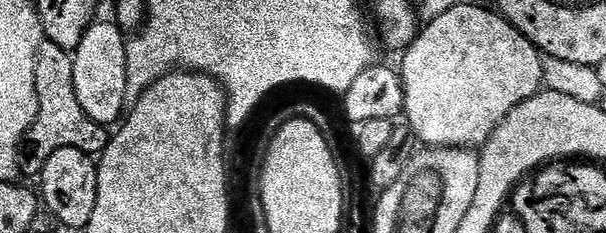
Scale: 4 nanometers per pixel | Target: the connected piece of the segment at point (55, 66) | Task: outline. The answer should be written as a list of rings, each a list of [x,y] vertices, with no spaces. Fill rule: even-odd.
[[[43,39],[40,50],[36,50],[36,96],[38,113],[20,149],[20,172],[23,177],[37,177],[48,158],[64,147],[86,152],[91,158],[101,157],[110,142],[111,133],[103,125],[92,122],[92,118],[84,114],[80,102],[76,102],[73,55],[47,39]]]

